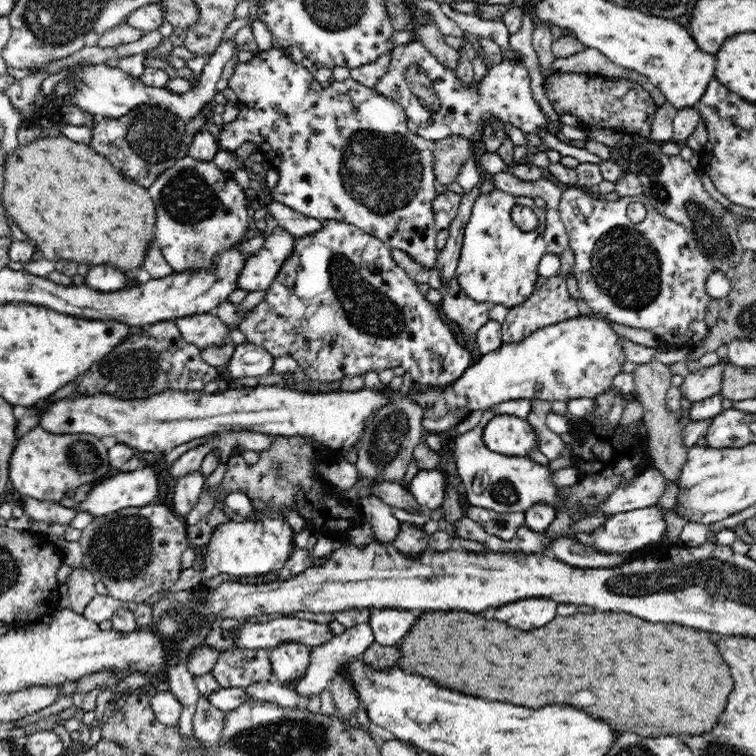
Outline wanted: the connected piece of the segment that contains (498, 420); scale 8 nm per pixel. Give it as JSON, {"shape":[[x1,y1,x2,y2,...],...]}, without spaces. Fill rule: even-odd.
{"shape":[[508,414,492,415,485,419,483,430,483,441,488,449,498,454,510,456,528,457,532,450,538,450,536,441,536,429,532,427,526,418]]}

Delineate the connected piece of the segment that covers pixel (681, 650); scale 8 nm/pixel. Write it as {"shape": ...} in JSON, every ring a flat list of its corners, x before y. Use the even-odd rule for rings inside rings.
{"shape":[[436,611,421,612,418,614,414,626,410,628,410,632,406,632,406,636,400,638,400,642,396,648,396,655,400,662,398,665,403,671,414,673,426,678,432,678,434,682,438,682,440,686,446,684,446,688,454,688,458,692,470,694,470,696,478,696,478,698,486,698,486,700,500,700,500,702,512,702,516,706,530,706,530,708,538,708,538,706,548,706,548,704,570,704,576,706,588,714,594,714,594,718,610,722,610,726,614,726,614,732,636,732,644,728,644,738,658,738,662,734,674,734,674,736,694,736,694,734,704,734,710,732,716,724,718,718,728,702,730,690,734,690,734,682,732,682,732,674,730,674,730,666,722,660,720,652,718,652,718,644,712,642,710,634,706,632,698,632,698,630,690,630,686,626,674,626,674,624,650,624,642,618,634,618,630,614,606,614,606,612,596,612,596,614,574,614,574,616,556,616,554,622,538,628,538,630,530,630,530,632,522,632,516,628,510,628,508,624,500,622,500,620,486,620,480,618,478,613,468,613,465,611],[588,690,592,694,592,702,590,706,584,706,582,700,582,692]]}

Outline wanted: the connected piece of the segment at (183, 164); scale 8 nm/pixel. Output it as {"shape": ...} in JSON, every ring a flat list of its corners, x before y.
{"shape":[[190,155,184,158,178,159,174,166,170,166,164,174,160,174,154,184,148,189,148,194,152,197,155,206,155,216,156,222,154,222,154,240,158,245,158,248,162,251,163,257,167,261,167,264,173,269,173,273,180,272,194,272,194,270,216,270,216,265,214,265,214,257,222,252,224,249,229,249,232,245,236,245,242,240,244,240,244,233,248,230,248,216,250,215,250,210,246,207,246,193,242,187,240,187,236,181,233,179,232,175,228,171,224,172,220,168,216,167,213,161,206,162,198,159,192,158]]}

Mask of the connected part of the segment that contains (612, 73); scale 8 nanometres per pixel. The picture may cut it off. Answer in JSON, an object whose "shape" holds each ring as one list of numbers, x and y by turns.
{"shape":[[584,47,576,54,568,57,555,58,552,63,554,72,592,73,605,77,622,77,640,83,651,95,657,106,666,104,667,100,662,91,650,84,650,81,634,70,622,68,611,62,600,50]]}

